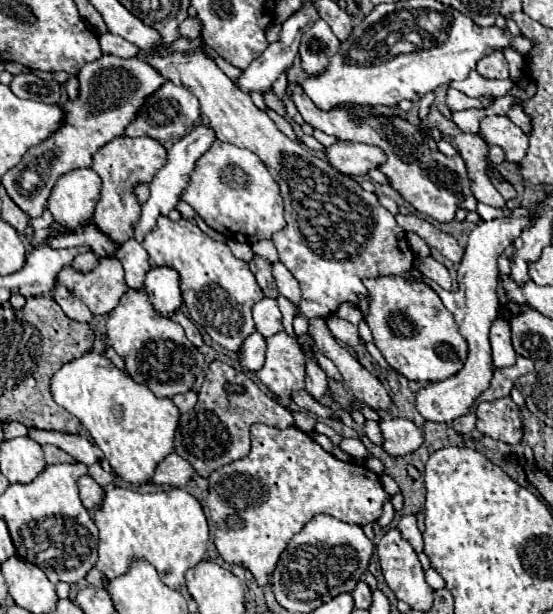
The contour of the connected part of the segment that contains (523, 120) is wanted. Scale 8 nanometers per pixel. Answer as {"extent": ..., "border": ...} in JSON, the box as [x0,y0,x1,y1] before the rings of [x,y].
{"extent":[508,106,532,132],"border":[[[512,106],[512,108],[510,108],[510,112],[508,112],[508,118],[510,118],[516,126],[520,126],[524,132],[528,132],[528,130],[530,130],[530,126],[532,126],[530,118],[522,112],[522,108],[520,108],[520,106]]]}

